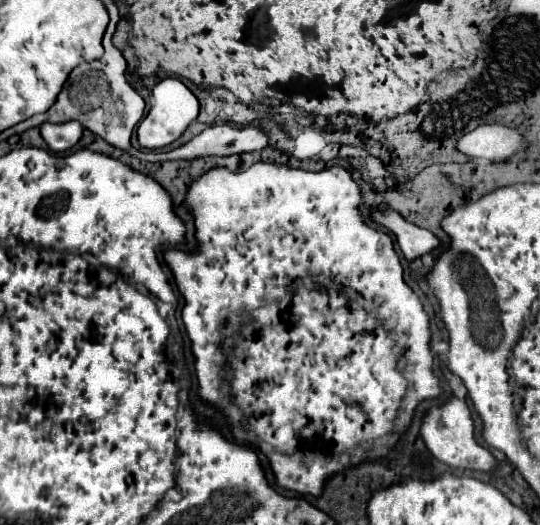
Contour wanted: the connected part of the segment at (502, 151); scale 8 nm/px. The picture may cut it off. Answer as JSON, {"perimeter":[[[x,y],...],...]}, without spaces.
{"perimeter":[[[480,125],[458,141],[458,151],[470,157],[486,159],[488,163],[506,161],[510,155],[522,149],[524,149],[522,135],[502,125]]]}

